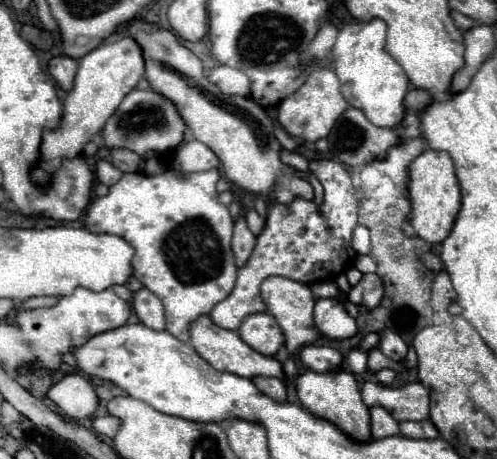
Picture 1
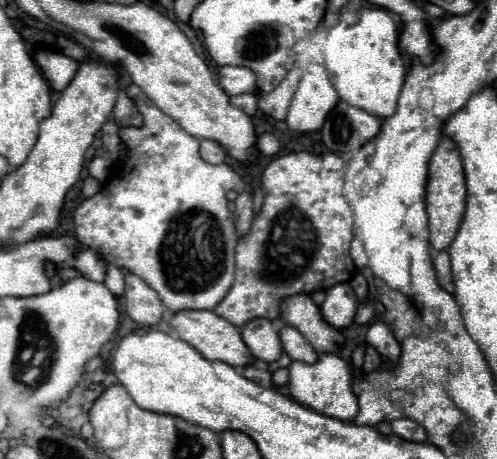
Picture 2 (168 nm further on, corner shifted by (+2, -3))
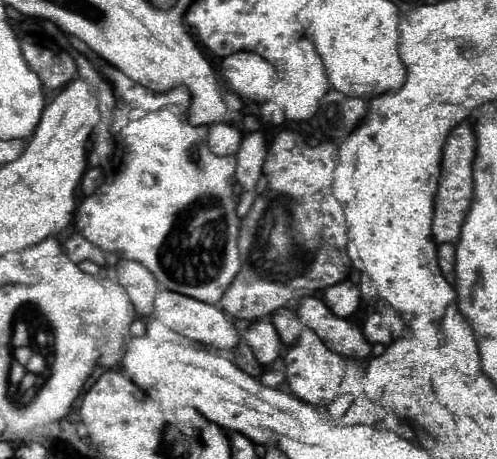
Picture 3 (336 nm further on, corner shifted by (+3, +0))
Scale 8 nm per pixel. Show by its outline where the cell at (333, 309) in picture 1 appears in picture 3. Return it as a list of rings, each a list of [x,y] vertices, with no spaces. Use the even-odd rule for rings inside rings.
[[[340,281],[324,291],[324,303],[338,317],[348,317],[360,305],[360,289],[350,281]]]

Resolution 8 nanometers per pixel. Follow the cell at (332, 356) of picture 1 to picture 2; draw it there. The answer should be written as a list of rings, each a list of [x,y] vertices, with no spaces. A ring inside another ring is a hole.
[[[285,326],[285,328],[281,328],[279,336],[281,336],[283,348],[285,348],[285,352],[289,352],[291,360],[299,360],[305,364],[315,364],[315,360],[319,360],[319,354],[315,352],[315,348],[311,348],[311,344],[295,328]]]

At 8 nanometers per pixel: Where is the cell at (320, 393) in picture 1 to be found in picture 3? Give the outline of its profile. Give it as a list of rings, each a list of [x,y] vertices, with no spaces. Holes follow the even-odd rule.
[[[302,329],[298,341],[290,347],[286,355],[286,377],[288,377],[292,393],[298,399],[312,405],[326,405],[336,397],[336,389],[342,381],[344,371],[346,371],[346,365],[342,357],[330,351],[312,329]]]

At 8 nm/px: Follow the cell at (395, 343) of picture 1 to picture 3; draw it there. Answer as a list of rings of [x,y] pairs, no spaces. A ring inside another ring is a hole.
[[[374,313],[368,317],[366,325],[364,325],[364,335],[370,343],[382,343],[382,345],[390,345],[392,337],[390,337],[390,331],[382,325],[380,321],[380,313]]]

